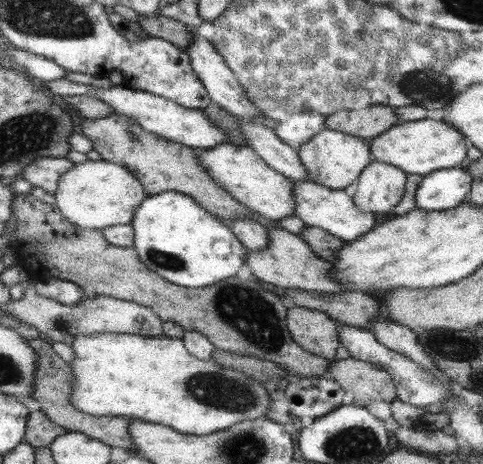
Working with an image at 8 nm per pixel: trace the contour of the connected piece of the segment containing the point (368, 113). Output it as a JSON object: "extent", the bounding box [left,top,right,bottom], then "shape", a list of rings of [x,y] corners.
{"extent":[323,105,398,138],"shape":[[[372,105],[357,111],[338,111],[325,118],[323,129],[348,133],[360,138],[376,138],[398,124],[389,106]]]}

